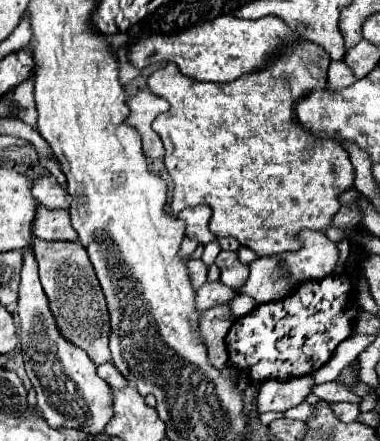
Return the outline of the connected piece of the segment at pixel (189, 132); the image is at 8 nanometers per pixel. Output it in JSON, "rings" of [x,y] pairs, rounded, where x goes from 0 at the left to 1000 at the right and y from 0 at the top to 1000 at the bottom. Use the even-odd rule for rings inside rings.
{"rings":[[[803,91],[739,122],[703,163],[661,163],[661,172],[634,172],[629,181],[592,190],[492,177],[461,145],[439,145],[439,154],[403,163],[392,177],[392,204],[450,236],[445,254],[403,274],[400,290],[429,317],[434,381],[461,413],[450,458],[455,481],[466,485],[471,476],[518,463],[555,467],[555,526],[571,540],[624,540],[634,558],[661,562],[676,580],[787,567],[797,558],[782,549],[792,522],[808,517],[845,526],[866,517],[876,490],[897,472],[892,444],[929,422],[934,385],[897,327],[882,327],[876,317],[829,322],[824,308],[782,286],[771,268],[776,227],[824,204],[861,200],[866,145],[866,122],[845,104]]]}

